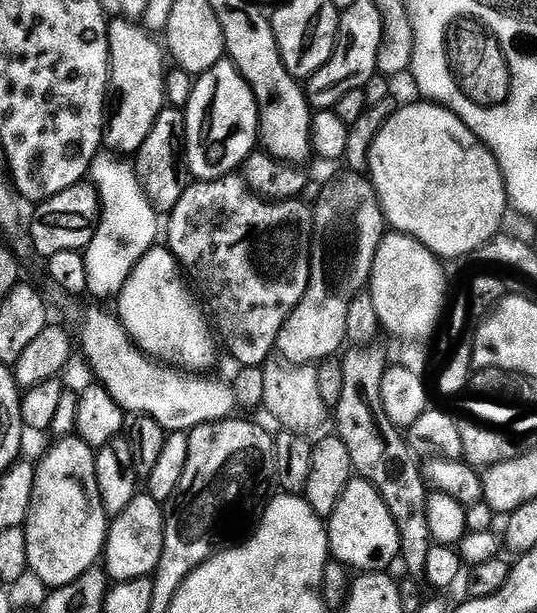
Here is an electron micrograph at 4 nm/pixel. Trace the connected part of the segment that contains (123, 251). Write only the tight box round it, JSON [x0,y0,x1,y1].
[87,155,159,298]

